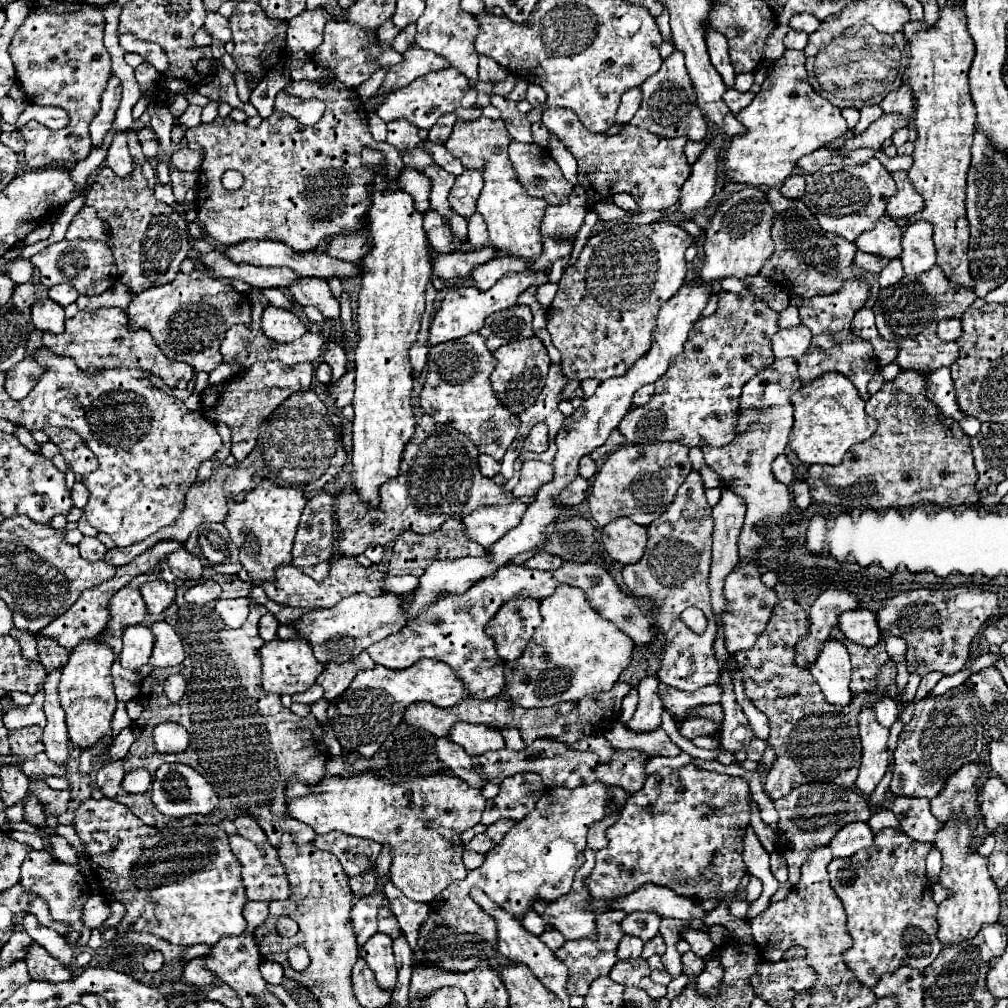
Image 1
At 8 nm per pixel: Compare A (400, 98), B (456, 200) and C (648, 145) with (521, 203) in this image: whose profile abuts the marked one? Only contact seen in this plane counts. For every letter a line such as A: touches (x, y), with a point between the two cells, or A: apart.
A: touches (470, 119)
B: touches (482, 184)
C: touches (541, 219)

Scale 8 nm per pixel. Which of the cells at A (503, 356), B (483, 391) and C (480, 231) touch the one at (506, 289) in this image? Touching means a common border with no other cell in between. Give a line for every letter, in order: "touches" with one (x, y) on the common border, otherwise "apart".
A: apart
B: touches (453, 340)
C: apart

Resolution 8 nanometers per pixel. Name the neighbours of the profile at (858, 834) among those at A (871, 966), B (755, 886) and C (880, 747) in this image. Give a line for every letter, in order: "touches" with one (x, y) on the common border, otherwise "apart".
A: touches (857, 851)
B: apart
C: apart

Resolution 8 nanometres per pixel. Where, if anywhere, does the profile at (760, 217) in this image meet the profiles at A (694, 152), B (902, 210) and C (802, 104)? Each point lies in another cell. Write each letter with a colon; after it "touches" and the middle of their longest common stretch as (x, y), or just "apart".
A: apart
B: apart
C: touches (752, 185)

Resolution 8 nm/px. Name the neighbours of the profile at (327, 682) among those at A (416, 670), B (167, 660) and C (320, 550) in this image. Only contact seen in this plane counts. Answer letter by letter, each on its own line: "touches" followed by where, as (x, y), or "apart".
A: touches (351, 682)
B: apart
C: apart

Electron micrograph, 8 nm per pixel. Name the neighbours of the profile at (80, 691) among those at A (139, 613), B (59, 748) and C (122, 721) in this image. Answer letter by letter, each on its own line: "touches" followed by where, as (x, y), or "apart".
A: touches (109, 646)
B: touches (63, 710)
C: touches (112, 718)

